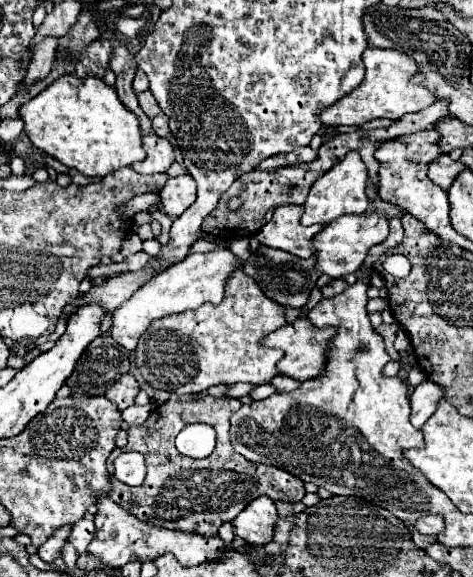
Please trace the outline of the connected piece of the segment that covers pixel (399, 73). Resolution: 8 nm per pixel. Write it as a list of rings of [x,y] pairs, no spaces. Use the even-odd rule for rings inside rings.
[[[366,48],[362,60],[366,66],[362,84],[344,98],[340,98],[338,102],[334,102],[334,106],[322,110],[320,120],[324,122],[324,126],[340,126],[340,124],[358,126],[372,118],[396,120],[408,112],[420,112],[436,100],[424,86],[416,86],[410,82],[410,78],[418,72],[418,66],[408,54],[402,54],[398,50],[384,50],[384,48]]]

